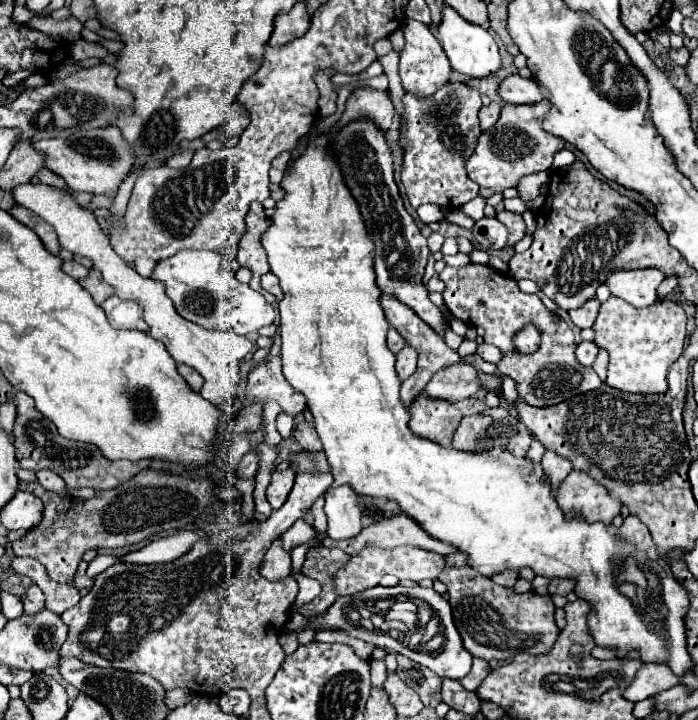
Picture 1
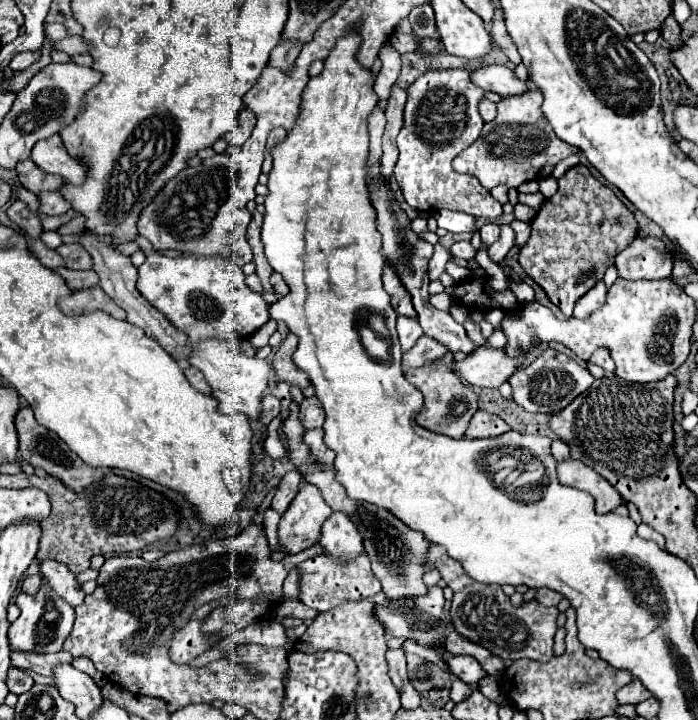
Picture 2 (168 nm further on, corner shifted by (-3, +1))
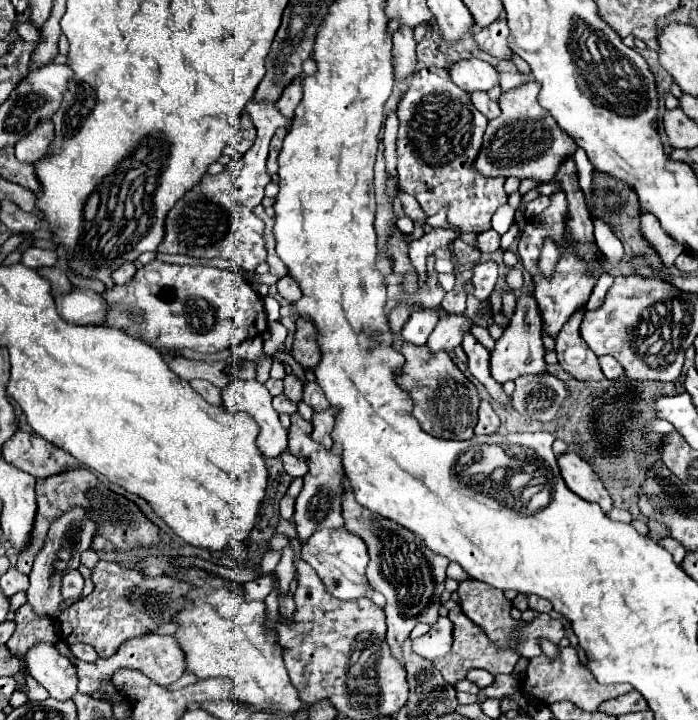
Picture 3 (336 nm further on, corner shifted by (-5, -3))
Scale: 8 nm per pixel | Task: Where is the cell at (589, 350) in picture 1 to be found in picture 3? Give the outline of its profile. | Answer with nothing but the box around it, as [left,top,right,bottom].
[599,356,625,380]

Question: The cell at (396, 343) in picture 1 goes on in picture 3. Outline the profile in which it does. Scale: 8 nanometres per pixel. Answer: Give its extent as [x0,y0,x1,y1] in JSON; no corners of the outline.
[403,310,439,346]

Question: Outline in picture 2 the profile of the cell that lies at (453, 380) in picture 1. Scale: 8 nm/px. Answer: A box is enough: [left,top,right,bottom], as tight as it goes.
[453,346,525,388]

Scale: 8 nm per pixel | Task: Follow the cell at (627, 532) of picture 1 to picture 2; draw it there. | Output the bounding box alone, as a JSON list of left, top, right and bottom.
[637,524,665,548]

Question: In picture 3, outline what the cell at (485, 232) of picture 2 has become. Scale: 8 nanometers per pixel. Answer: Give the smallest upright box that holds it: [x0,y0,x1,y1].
[475,230,501,254]

